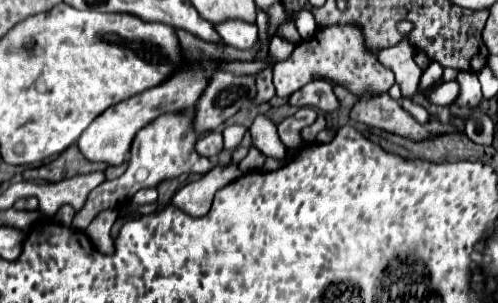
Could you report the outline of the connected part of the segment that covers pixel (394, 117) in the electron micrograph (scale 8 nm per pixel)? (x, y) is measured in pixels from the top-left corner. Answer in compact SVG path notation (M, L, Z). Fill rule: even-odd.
M379 95L379 97L365 97L359 99L359 103L351 109L351 121L359 121L389 133L397 133L401 137L421 141L429 137L431 133L447 133L455 131L451 125L441 125L435 117L427 125L417 123L403 107L399 101L391 99L389 95Z

